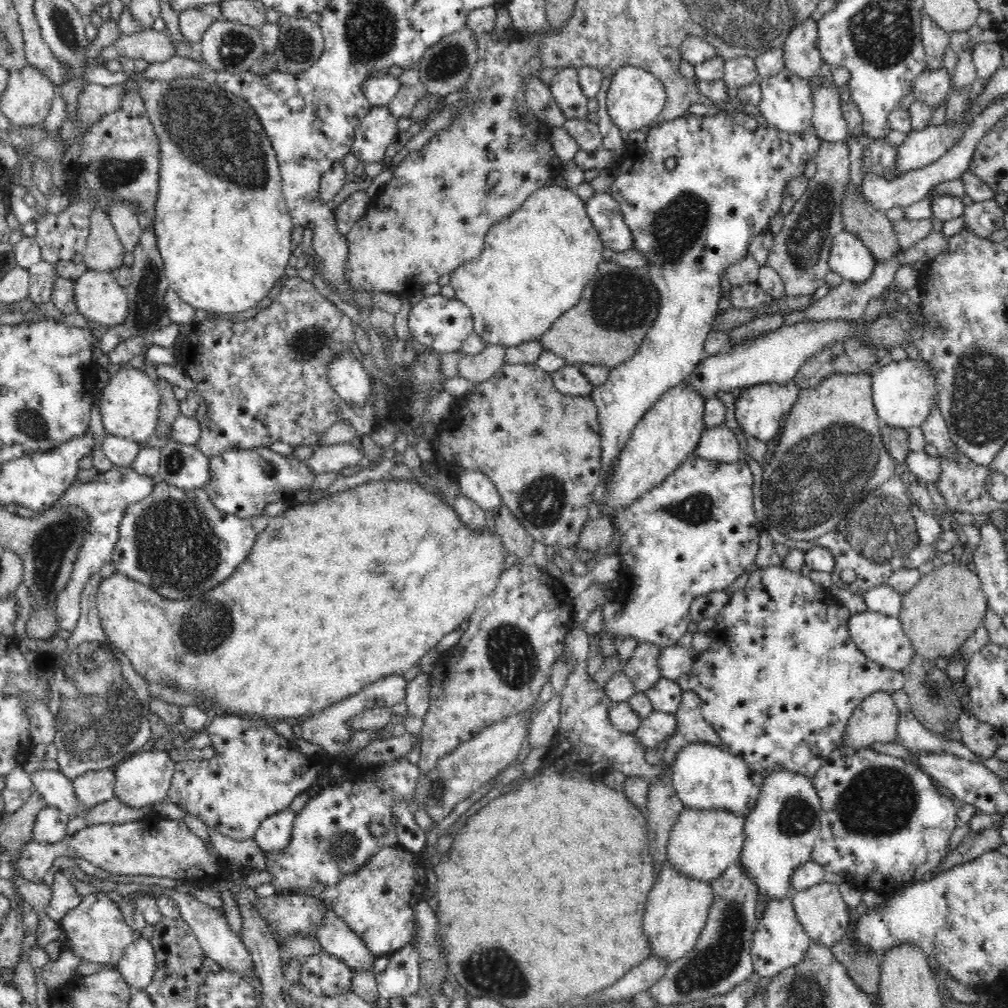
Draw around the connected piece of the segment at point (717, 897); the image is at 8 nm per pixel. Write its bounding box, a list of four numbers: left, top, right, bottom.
[651,862,759,1006]

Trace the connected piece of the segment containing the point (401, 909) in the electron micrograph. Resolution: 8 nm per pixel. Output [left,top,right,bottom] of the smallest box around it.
[306,844,429,957]

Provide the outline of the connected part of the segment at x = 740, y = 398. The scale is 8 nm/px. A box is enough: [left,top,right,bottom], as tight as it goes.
[731,381,801,442]

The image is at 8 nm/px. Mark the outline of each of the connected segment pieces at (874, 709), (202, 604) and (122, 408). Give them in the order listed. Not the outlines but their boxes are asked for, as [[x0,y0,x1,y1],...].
[[840,692,900,748],[97,479,508,721],[99,366,161,445]]

